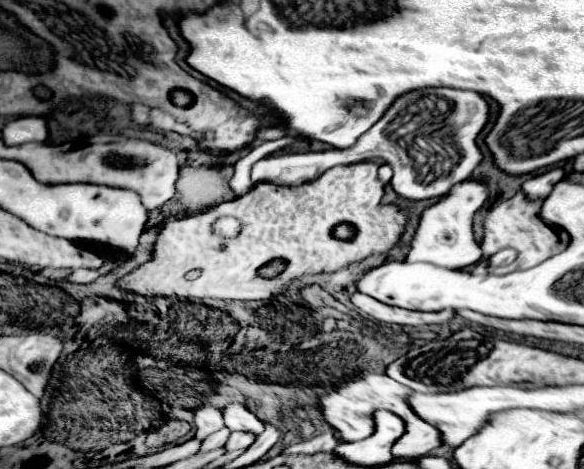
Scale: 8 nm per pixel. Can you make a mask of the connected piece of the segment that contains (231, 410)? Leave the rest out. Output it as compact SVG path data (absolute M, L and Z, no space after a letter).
M229 401L223 407L223 421L231 431L251 431L259 435L263 431L263 423L247 409L245 403Z

